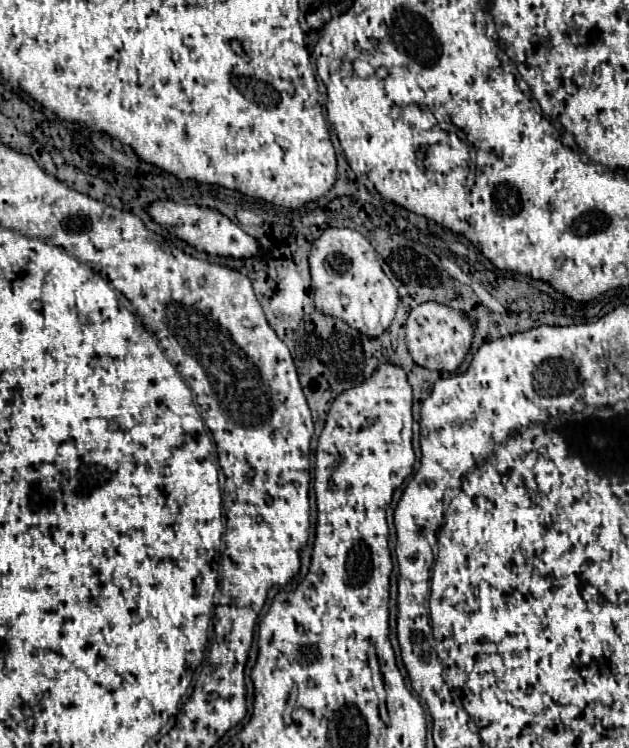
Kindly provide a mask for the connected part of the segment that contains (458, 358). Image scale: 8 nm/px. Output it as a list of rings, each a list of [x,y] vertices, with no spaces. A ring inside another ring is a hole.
[[[423,302],[421,306],[413,308],[409,312],[405,328],[407,328],[407,348],[411,358],[419,366],[439,372],[441,370],[455,372],[463,364],[465,354],[469,352],[475,336],[475,320],[471,320],[461,310],[455,310],[439,302]]]

